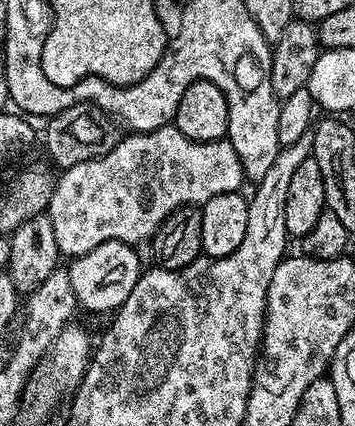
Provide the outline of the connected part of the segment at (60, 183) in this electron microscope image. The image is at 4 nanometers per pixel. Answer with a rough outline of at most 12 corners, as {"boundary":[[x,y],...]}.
{"boundary":[[172,123],[56,178],[61,257],[148,242],[246,184],[228,139]]}

